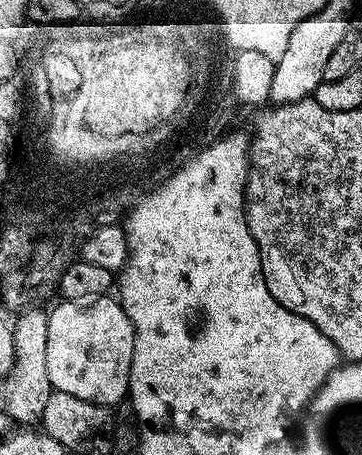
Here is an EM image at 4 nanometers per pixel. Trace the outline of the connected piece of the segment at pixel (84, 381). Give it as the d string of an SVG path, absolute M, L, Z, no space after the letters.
M110 296L95 297L85 304L81 301L63 300L58 304L48 314L48 380L51 387L59 394L76 396L80 400L93 398L100 406L114 408L118 398L125 399L130 393L130 373L134 360L132 320L128 320L122 303Z

